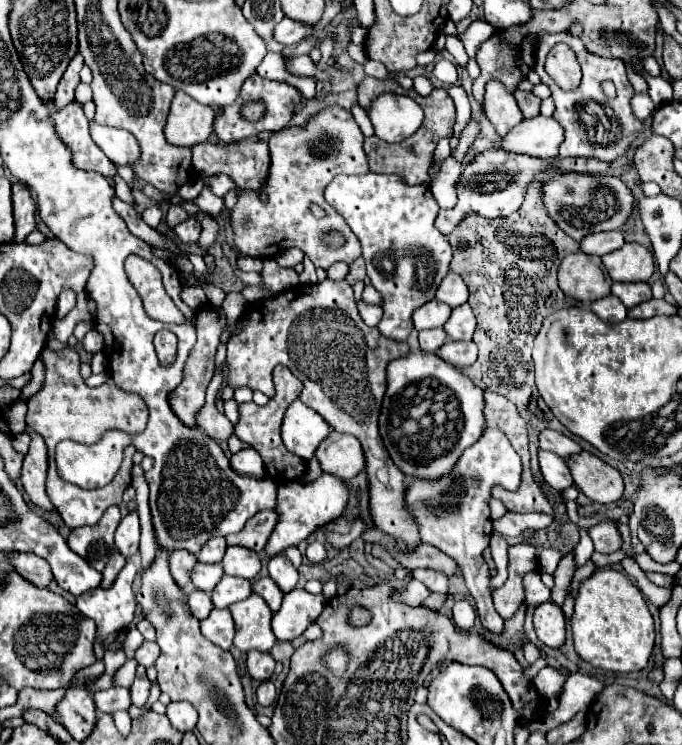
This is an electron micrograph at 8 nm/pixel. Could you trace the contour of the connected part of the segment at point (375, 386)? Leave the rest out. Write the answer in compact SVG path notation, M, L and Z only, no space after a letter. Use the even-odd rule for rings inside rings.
M325 280L321 284L297 284L295 288L281 292L273 298L259 300L257 306L247 308L247 322L245 328L239 336L230 338L227 343L227 384L233 388L239 386L249 386L251 390L261 390L269 398L275 396L275 386L273 386L273 368L277 364L287 366L303 384L303 392L299 400L313 408L317 414L321 414L331 428L337 432L353 434L359 438L365 460L367 460L367 474L369 474L369 496L371 496L371 518L375 526L391 536L397 538L399 546L403 550L415 550L419 544L419 532L417 524L411 520L411 516L405 510L405 488L407 488L407 476L391 462L383 440L379 438L379 412L381 412L381 402L387 386L387 362L403 358L409 354L409 344L407 342L395 342L379 334L377 328L367 326L355 306L355 296L353 288L349 286L347 280Z

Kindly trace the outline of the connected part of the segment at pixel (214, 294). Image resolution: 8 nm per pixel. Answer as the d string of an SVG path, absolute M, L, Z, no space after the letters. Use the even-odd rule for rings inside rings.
M208 285L203 288L203 290L205 291L205 295L209 300L209 303L214 306L221 307L226 297L226 293L220 287Z

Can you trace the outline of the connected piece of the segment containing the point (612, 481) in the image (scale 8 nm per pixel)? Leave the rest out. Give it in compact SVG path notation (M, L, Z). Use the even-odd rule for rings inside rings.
M589 452L575 454L567 460L575 486L597 502L615 502L623 494L621 474Z

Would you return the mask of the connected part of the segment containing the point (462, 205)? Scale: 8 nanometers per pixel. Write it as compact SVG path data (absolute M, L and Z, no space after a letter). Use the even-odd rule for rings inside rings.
M487 150L483 154L477 154L473 158L471 164L467 164L467 168L461 174L461 182L457 184L457 204L453 210L441 210L437 214L435 226L441 234L451 234L451 230L461 222L461 218L467 212L477 212L481 216L487 218L497 218L497 216L509 216L515 210L519 210L519 206L525 200L525 192L527 186L531 182L537 180L537 176L545 174L549 168L559 168L563 172L585 172L585 174L603 174L609 164L607 162L599 162L595 158L555 158L555 160L539 160L539 158L531 158L527 154L511 154L505 150ZM579 160L585 160L581 166L585 166L585 170L579 170Z

